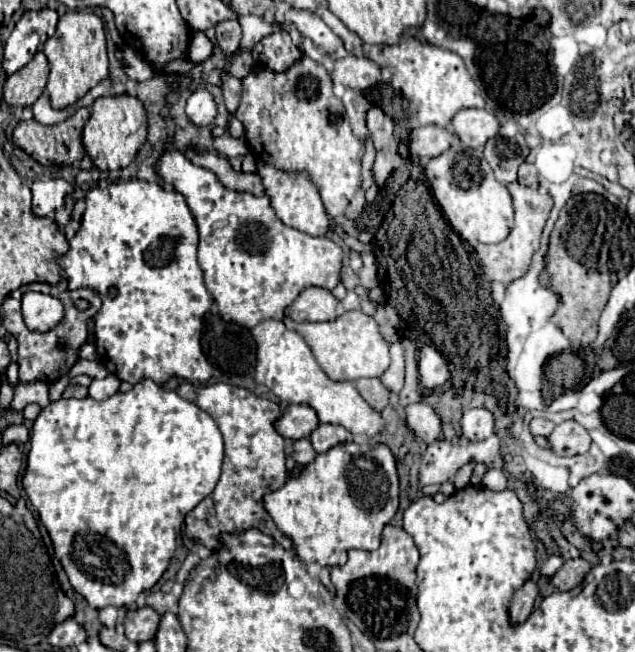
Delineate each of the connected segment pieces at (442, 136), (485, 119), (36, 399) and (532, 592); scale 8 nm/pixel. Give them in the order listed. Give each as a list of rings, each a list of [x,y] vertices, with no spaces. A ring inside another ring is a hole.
[[[437,125],[419,127],[411,131],[409,151],[415,157],[437,157],[451,147],[451,139],[453,139],[453,133],[449,129],[443,129]]]
[[[463,109],[451,119],[449,127],[459,135],[463,145],[473,149],[483,147],[487,139],[499,133],[497,117],[485,109]]]
[[[19,383],[15,387],[11,411],[23,411],[29,403],[39,403],[41,407],[47,407],[51,403],[47,383]]]
[[[529,579],[529,581],[511,597],[511,603],[509,603],[509,621],[511,621],[513,625],[523,623],[523,621],[531,615],[535,597],[537,597],[537,585],[535,585],[533,579]]]

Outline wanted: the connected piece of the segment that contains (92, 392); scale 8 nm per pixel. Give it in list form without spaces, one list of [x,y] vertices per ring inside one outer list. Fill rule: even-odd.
[[[107,375],[101,381],[93,379],[93,383],[89,385],[89,397],[97,399],[97,401],[103,401],[103,399],[115,395],[119,391],[119,385],[121,385],[121,381],[115,375]]]

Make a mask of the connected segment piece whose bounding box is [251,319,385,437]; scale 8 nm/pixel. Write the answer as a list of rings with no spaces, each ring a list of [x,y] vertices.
[[[265,319],[257,327],[251,329],[251,335],[257,343],[257,367],[255,367],[255,381],[269,387],[281,401],[289,405],[309,405],[317,411],[321,423],[343,425],[353,435],[377,435],[385,421],[383,417],[369,407],[363,397],[357,393],[353,381],[331,381],[323,369],[317,365],[309,345],[297,331],[289,331],[283,321]]]

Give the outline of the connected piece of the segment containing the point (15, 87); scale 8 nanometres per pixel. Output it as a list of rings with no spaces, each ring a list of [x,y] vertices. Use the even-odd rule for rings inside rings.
[[[39,51],[33,57],[31,63],[27,63],[23,69],[19,69],[13,75],[7,77],[7,81],[3,85],[5,103],[11,105],[11,107],[29,107],[29,105],[33,105],[45,89],[47,75],[49,75],[47,59]]]

